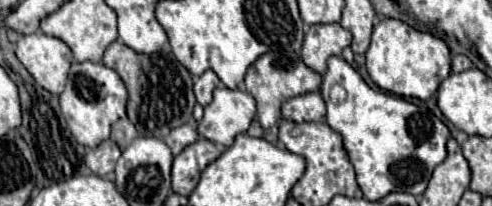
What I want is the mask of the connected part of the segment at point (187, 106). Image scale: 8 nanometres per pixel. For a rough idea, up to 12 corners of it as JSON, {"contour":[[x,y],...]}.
{"contour":[[122,42],[102,62],[130,94],[140,136],[192,122],[192,76],[168,48],[142,56]]}

